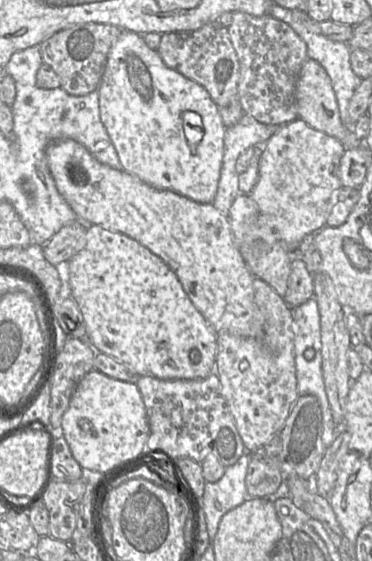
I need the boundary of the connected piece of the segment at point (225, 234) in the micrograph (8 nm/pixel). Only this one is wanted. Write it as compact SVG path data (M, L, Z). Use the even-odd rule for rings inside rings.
M61 139L52 142L46 149L46 156L50 172L52 174L52 177L54 178L59 193L65 199L71 209L75 212L80 221L86 223L87 225L98 225L106 230L126 235L158 256L175 273L192 304L204 316L207 322L214 328L217 333L227 332L231 335L247 338L253 338L260 333L263 328L264 317L258 306L254 302L254 276L248 269L233 239L227 217L224 216L220 211L218 211L212 204L198 203L178 193L169 190L156 189L141 181L136 176L124 171L123 169L117 170L105 164L102 164L82 144L73 139Z

